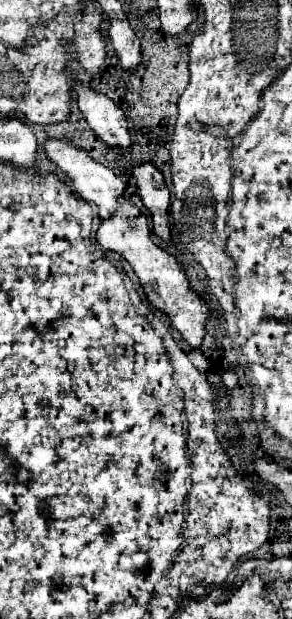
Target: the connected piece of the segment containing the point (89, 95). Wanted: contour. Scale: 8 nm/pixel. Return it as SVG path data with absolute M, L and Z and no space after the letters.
M76 82L74 86L78 108L86 118L88 126L96 132L96 136L110 148L130 148L130 130L120 106L114 104L108 96L98 94L92 88L82 86L80 82Z

